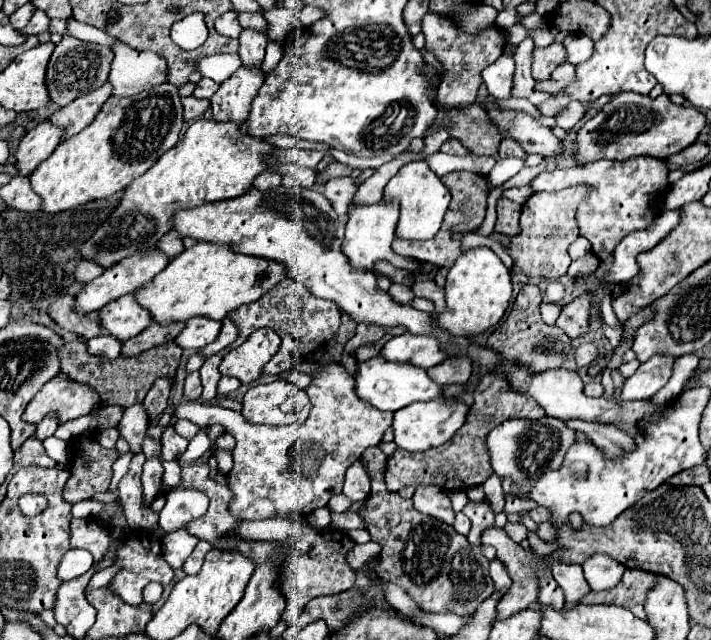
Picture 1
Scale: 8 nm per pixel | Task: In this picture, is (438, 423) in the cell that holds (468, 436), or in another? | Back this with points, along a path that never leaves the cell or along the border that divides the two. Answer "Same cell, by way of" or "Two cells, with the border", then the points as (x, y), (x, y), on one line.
Two cells, with the border (410, 451), (428, 451), (450, 441), (451, 437), (454, 437), (455, 433), (458, 433), (459, 429), (464, 427), (470, 407)

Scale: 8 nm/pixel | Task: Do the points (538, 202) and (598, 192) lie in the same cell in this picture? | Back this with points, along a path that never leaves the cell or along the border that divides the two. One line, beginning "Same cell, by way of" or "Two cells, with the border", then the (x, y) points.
Two cells, with the border (534, 192), (557, 192), (574, 186), (588, 187), (587, 196), (580, 202), (575, 217), (580, 236)

